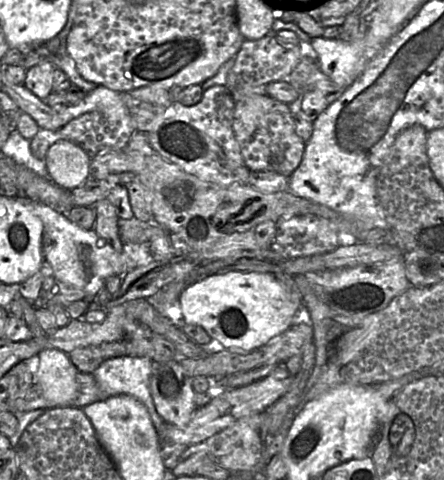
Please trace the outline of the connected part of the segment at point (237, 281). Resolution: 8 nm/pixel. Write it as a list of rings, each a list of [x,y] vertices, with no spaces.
[[[221,269],[204,276],[180,293],[177,306],[185,324],[201,326],[225,348],[252,351],[289,329],[301,310],[276,277],[266,272]]]

